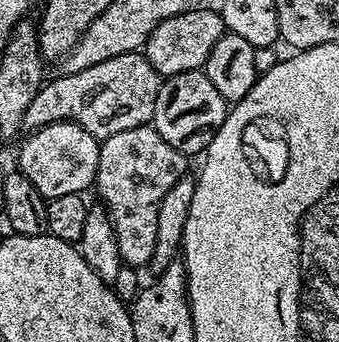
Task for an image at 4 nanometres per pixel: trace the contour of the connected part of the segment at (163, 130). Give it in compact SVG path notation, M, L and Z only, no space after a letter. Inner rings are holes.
M203 70L187 71L169 75L161 82L158 89L158 101L154 101L151 126L155 127L162 141L166 141L166 145L174 145L174 149L178 149L186 157L193 157L192 155L196 154L199 156L208 150L210 141L214 141L214 133L218 133L222 121L226 121L229 110L230 104L224 100L222 93L218 93L218 89L214 89L210 77L206 77Z

